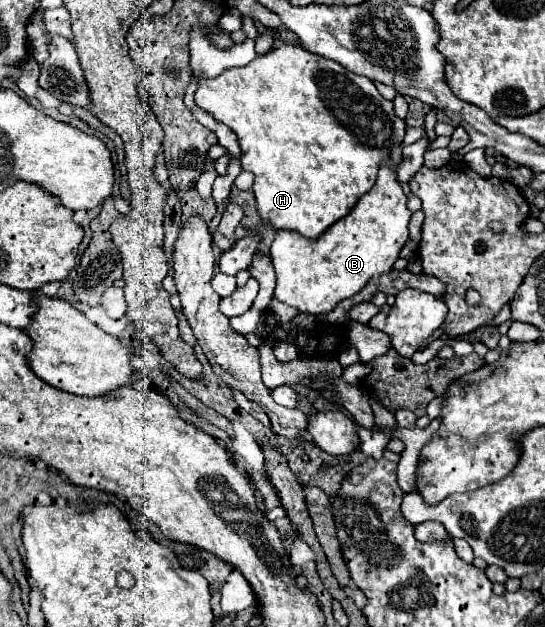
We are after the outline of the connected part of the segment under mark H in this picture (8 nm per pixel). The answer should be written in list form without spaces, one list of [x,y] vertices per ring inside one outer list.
[[[285,44],[277,50],[267,52],[265,56],[255,58],[251,64],[247,64],[243,68],[229,68],[213,80],[201,80],[199,88],[195,92],[195,104],[199,108],[211,112],[219,122],[229,126],[237,134],[237,140],[239,140],[239,146],[241,146],[241,168],[255,174],[253,194],[255,194],[255,200],[257,200],[257,210],[259,210],[259,216],[261,216],[263,230],[269,230],[269,228],[271,230],[293,230],[293,232],[299,232],[301,236],[311,238],[311,240],[321,236],[337,220],[345,218],[351,212],[351,208],[357,204],[357,200],[373,188],[381,162],[391,160],[391,148],[395,144],[403,146],[403,138],[405,138],[405,130],[407,130],[405,120],[395,116],[393,102],[385,100],[369,78],[347,72],[339,62],[325,60],[323,56],[315,56],[315,54],[307,52],[305,48],[301,48],[299,44]]]

